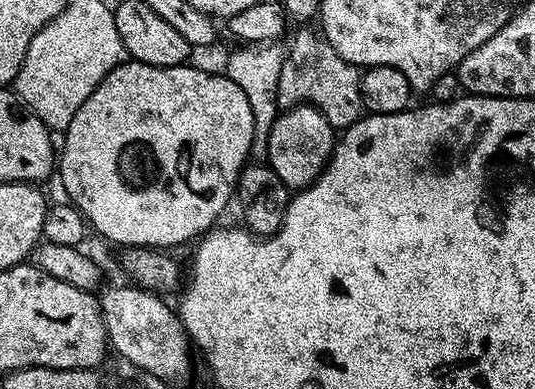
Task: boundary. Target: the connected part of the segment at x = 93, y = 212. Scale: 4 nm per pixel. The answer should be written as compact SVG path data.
M126 60L109 71L85 103L73 116L72 122L62 134L61 152L57 157L57 173L71 196L71 204L83 214L86 224L91 225L107 241L126 247L171 247L194 242L216 224L227 204L232 204L239 184L239 172L248 164L253 143L254 117L249 102L241 88L226 75L207 74L203 69L191 69L190 64L173 67L153 67L140 61Z

